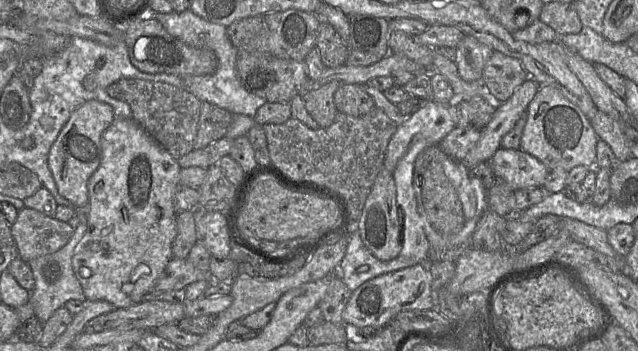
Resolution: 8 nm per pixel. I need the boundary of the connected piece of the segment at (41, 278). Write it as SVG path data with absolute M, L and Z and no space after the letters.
M75 208L76 216L79 218L79 224L74 229L70 240L58 251L40 256L28 262L29 267L33 273L35 285L30 291L29 303L34 310L34 316L37 317L42 323L45 323L50 316L60 307L63 307L68 300L86 300L82 287L76 279L72 268L72 256L74 249L84 236L87 230L87 216L85 208Z

